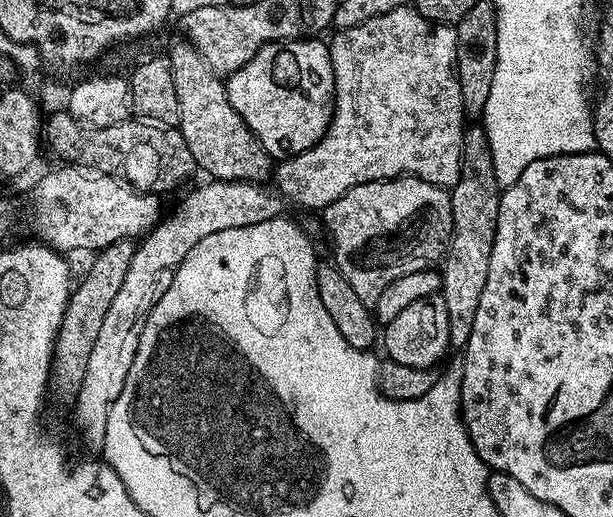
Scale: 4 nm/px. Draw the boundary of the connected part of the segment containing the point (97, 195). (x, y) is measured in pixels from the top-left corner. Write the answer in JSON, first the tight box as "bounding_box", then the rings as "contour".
{"bounding_box":[28,165,162,253],"contour":[[[60,165],[57,171],[42,176],[33,185],[28,211],[32,214],[32,231],[36,234],[33,236],[39,242],[61,253],[69,253],[68,251],[95,253],[123,239],[135,240],[137,237],[147,235],[162,218],[160,199],[159,194],[138,192],[129,183],[123,183],[121,179],[102,173],[98,169]]]}

